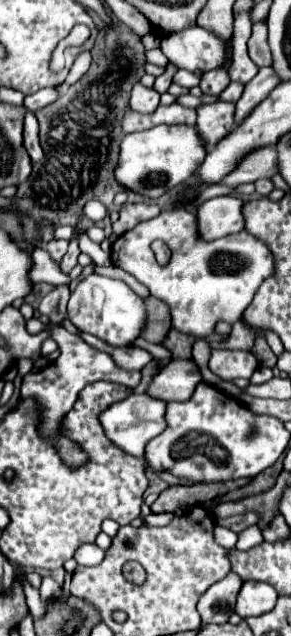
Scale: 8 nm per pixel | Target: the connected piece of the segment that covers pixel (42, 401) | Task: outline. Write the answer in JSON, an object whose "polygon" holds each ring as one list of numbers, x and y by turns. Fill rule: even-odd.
{"polygon":[[54,325,52,339,60,347,60,357,36,373,32,371,32,373,24,375,22,385,20,385,20,397,34,399,38,403,38,435,42,439,54,443,54,449,58,451,62,463,66,463,68,467,82,467,86,463,86,451,82,451,82,447,78,443,74,443,70,437,62,435,62,421,64,421,66,413,72,409,78,393,88,383,94,383,94,381,110,381,110,383,118,383,118,385,134,389,142,381,142,373,118,369,114,365,114,361,110,359,110,355,90,347,88,343,82,341,80,335,68,333,64,327]]}

